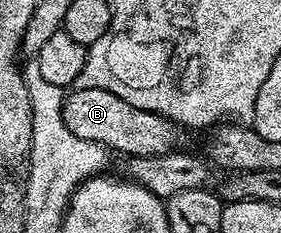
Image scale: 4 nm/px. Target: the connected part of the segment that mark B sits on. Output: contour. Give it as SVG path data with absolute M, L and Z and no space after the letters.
M81 88L78 91L70 102L68 99L61 107L63 120L75 137L97 141L110 151L118 150L129 158L171 154L178 149L177 141L180 140L182 131L176 122L150 110L135 108L127 104L127 100L115 96L115 92L92 88Z

